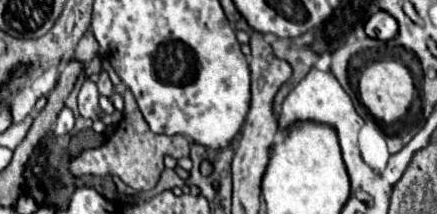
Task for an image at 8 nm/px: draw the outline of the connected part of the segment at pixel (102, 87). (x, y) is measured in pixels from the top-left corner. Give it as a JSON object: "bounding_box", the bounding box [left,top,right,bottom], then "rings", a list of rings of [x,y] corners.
{"bounding_box":[97,69,113,97],"rings":[[[101,69],[101,73],[99,73],[97,87],[99,87],[99,93],[101,95],[105,95],[105,97],[111,97],[113,95],[113,83],[111,83],[111,79],[109,79],[109,75],[107,75],[105,69]]]}

